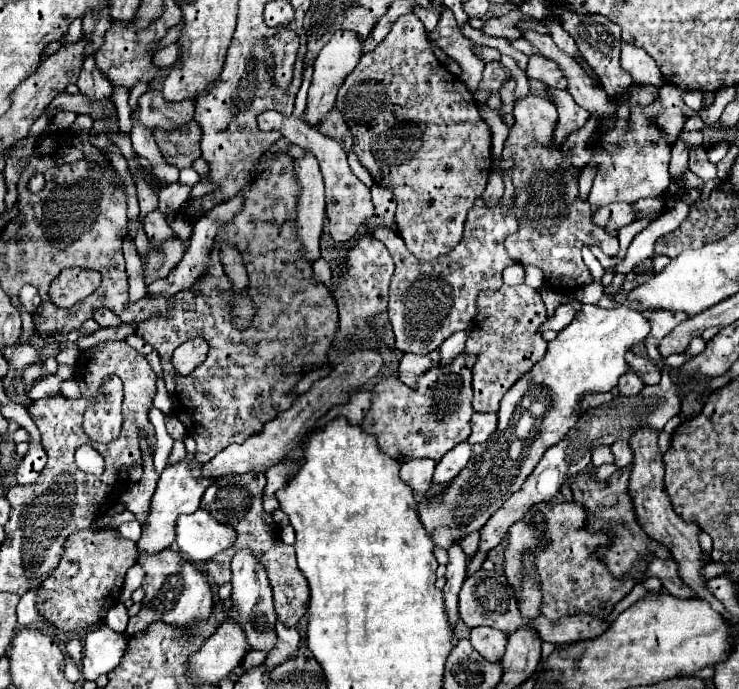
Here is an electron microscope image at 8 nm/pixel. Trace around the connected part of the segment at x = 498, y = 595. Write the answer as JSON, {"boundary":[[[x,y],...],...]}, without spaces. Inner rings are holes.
{"boundary":[[[479,569],[477,573],[465,579],[459,593],[459,615],[469,629],[479,625],[489,625],[505,633],[511,633],[523,625],[523,617],[519,615],[513,587],[507,583],[505,575],[499,575],[495,571],[485,571],[485,569]]]}

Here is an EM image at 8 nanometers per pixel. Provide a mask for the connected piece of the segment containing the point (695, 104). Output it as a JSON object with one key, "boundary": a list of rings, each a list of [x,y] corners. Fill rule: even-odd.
{"boundary":[[[684,91],[683,92],[683,100],[685,104],[695,110],[699,111],[702,108],[702,99],[704,97],[704,93],[701,91]]]}

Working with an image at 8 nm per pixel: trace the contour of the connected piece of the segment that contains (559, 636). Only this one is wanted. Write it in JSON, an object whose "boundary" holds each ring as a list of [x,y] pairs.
{"boundary":[[[543,615],[535,619],[535,629],[541,635],[541,641],[549,641],[553,645],[567,645],[575,641],[585,641],[599,637],[609,625],[591,615],[573,615],[563,617],[559,621],[547,621]]]}

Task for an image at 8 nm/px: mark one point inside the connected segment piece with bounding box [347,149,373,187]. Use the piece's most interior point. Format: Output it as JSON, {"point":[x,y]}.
{"point":[354,163]}

